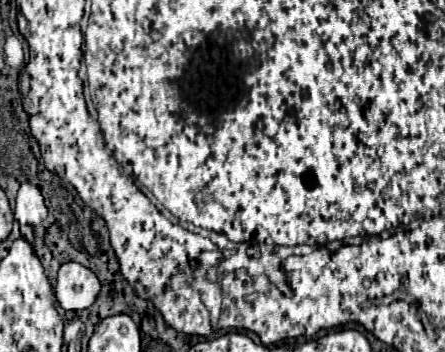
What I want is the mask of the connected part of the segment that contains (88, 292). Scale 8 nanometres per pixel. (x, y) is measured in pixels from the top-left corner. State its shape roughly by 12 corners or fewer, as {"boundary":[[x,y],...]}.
{"boundary":[[77,262],[59,268],[55,296],[63,310],[89,308],[99,278]]}

